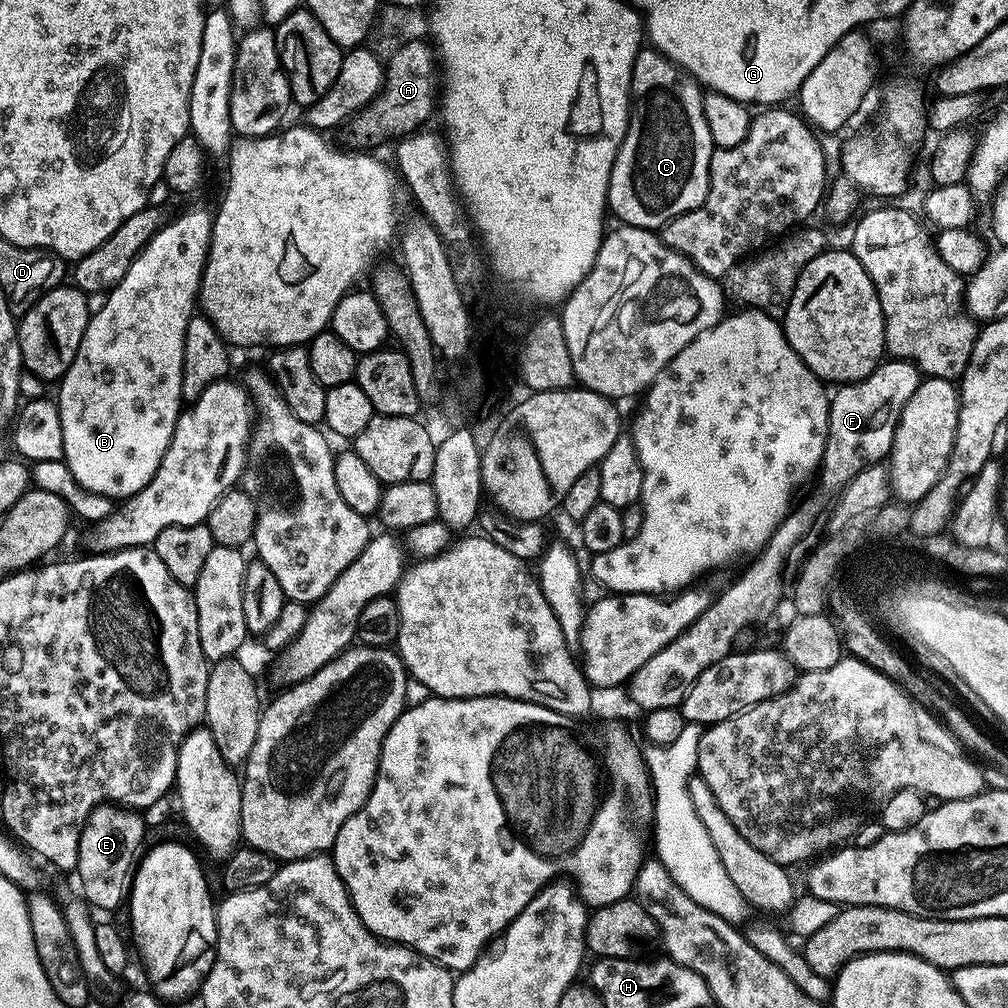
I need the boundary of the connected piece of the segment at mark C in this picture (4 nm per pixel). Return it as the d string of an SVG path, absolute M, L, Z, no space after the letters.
M651 46L641 47L632 67L632 90L628 109L628 129L614 170L608 179L608 205L621 225L629 228L659 230L682 214L704 207L710 178L710 158L714 145L706 114L702 114L704 92L693 76L688 75L672 60L668 60Z

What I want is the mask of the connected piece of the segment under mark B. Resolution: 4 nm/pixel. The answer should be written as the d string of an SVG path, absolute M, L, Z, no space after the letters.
M192 208L181 216L176 216L172 221L161 223L160 229L153 234L150 242L137 256L132 259L124 277L112 288L111 292L103 297L104 305L93 311L88 317L86 334L82 334L82 342L78 346L78 354L74 354L74 362L66 370L66 374L58 381L60 387L60 404L58 400L58 411L62 422L62 442L64 451L62 459L64 464L74 474L74 478L85 488L94 494L102 494L110 497L113 502L123 501L129 496L138 494L154 478L166 450L170 446L170 438L174 434L174 426L178 422L182 411L182 354L186 342L186 326L190 318L197 311L198 297L200 294L200 283L204 267L208 261L208 247L212 241L212 222L214 216L211 211L204 208Z

